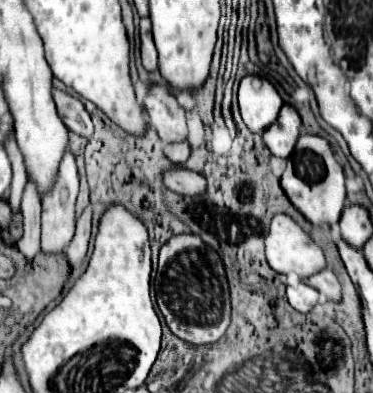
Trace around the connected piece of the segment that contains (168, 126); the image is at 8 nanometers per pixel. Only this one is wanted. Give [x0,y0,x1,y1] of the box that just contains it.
[143,85,187,143]

